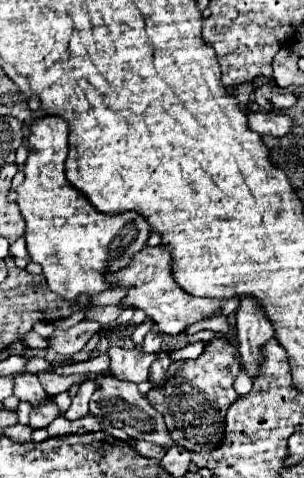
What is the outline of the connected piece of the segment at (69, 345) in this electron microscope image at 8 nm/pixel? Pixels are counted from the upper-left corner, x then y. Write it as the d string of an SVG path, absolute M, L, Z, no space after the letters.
M81 321L77 323L75 327L67 329L67 331L61 331L57 329L55 335L51 337L51 345L49 349L53 349L55 353L61 353L61 355L75 355L77 351L81 351L85 347L85 343L101 329L99 323L95 321Z

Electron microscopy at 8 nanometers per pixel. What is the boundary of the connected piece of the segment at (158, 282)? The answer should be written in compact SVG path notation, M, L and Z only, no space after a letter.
M145 245L137 255L133 255L127 267L123 267L117 273L109 273L107 279L109 283L113 283L113 287L127 289L127 295L121 299L121 307L133 307L145 311L147 319L151 319L161 333L169 335L177 335L185 331L185 327L213 315L231 315L239 307L239 299L207 299L207 297L193 297L181 291L181 287L173 283L171 255L163 245L157 247Z

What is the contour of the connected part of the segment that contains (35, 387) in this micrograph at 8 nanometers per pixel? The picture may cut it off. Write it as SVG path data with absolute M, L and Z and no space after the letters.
M21 373L15 377L15 387L13 387L13 393L21 399L21 401L27 401L31 403L33 407L37 403L47 403L51 397L45 393L45 389L41 387L37 375L31 375L31 373Z

